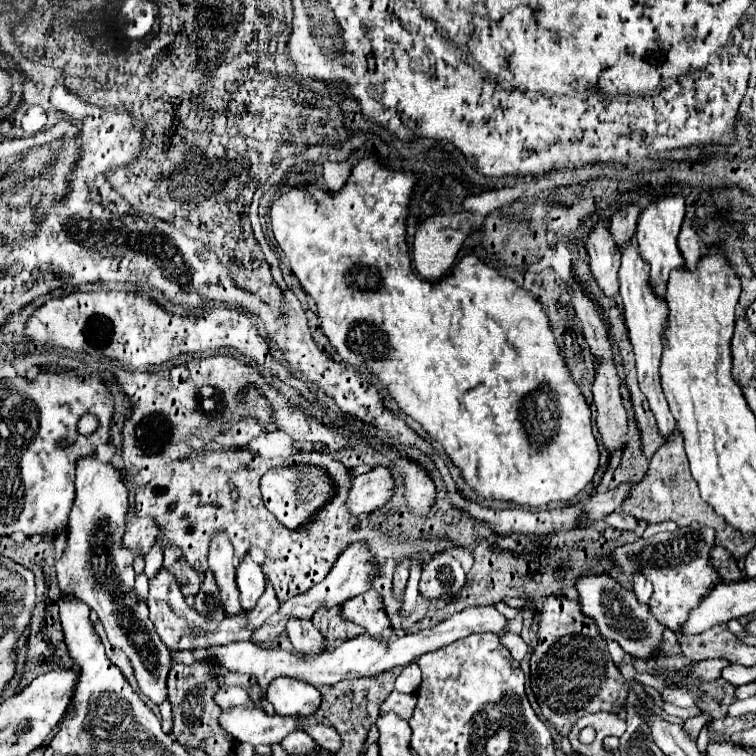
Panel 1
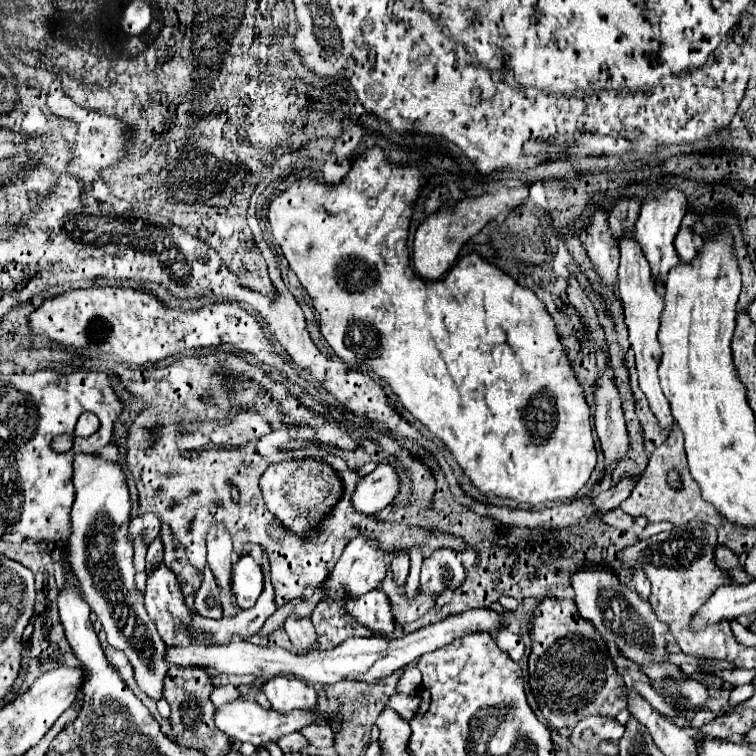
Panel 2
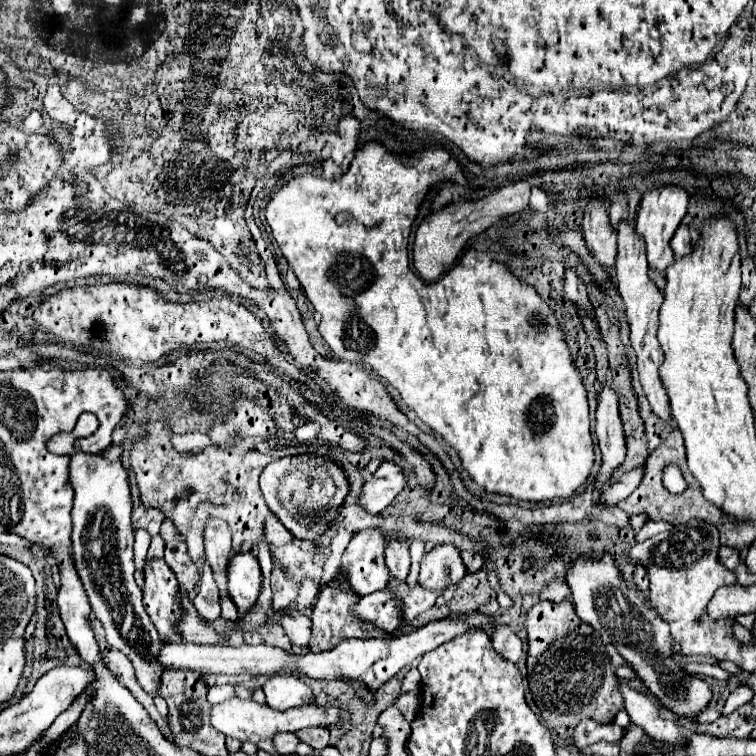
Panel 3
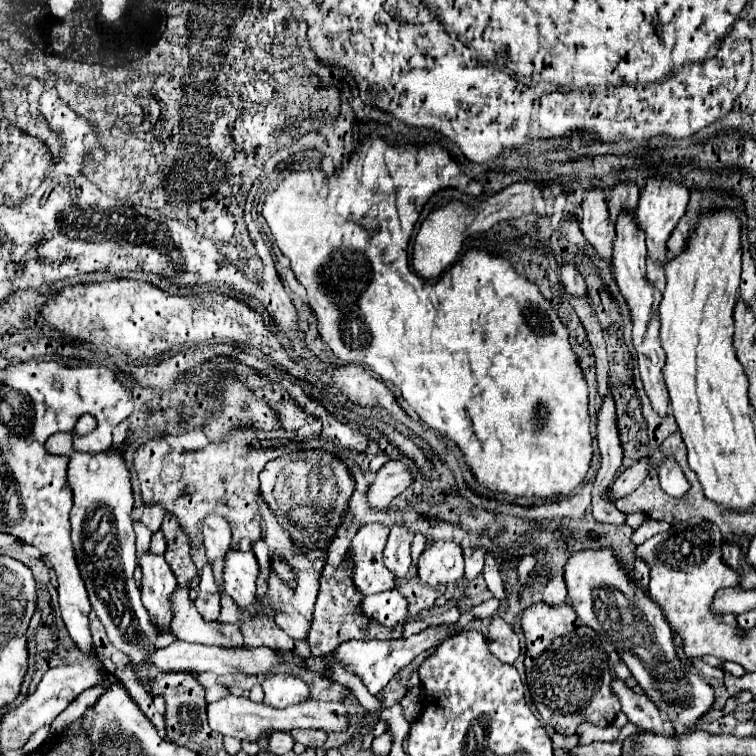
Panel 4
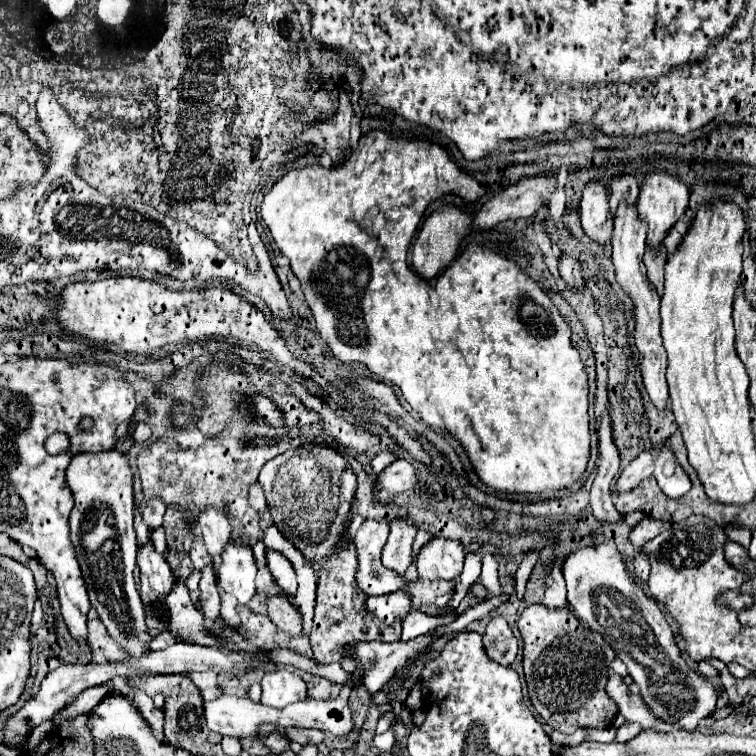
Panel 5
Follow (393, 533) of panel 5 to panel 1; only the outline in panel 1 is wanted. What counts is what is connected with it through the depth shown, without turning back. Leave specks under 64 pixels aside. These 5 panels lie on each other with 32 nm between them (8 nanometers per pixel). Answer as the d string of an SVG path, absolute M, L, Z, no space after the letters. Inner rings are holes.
M402 560L398 566L396 566L396 572L394 572L394 596L400 600L404 596L404 588L406 588L406 582L408 582L408 566L410 562L408 560Z

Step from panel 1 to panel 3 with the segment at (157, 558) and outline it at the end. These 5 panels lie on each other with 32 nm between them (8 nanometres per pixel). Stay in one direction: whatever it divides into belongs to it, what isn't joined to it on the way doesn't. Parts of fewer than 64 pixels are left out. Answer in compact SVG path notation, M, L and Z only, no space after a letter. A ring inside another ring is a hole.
M158 534L158 536L152 538L152 544L148 548L148 558L154 560L154 558L162 558L162 556L164 556L164 540Z

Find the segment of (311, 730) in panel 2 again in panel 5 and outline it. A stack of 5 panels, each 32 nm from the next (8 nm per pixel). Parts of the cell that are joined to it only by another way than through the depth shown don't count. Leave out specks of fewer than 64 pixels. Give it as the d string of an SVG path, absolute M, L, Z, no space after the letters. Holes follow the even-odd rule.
M290 728L286 734L290 736L292 742L298 742L302 746L306 746L306 744L318 746L324 740L324 732L320 732L320 730L296 730L296 728Z

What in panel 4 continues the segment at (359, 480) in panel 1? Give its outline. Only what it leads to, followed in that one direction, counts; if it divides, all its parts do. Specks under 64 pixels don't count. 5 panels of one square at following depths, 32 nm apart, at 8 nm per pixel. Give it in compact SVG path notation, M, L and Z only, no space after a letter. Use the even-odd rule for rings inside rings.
M386 462L378 472L376 478L368 484L366 500L372 510L386 510L394 496L406 490L412 482L408 468L402 462Z

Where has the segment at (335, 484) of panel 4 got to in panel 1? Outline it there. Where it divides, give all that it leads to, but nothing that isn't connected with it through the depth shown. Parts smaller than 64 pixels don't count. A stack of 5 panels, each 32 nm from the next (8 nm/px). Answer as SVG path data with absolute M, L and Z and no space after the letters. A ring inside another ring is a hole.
M290 466L290 468L272 468L262 476L260 490L264 496L266 508L286 526L300 528L300 524L312 516L322 504L326 504L334 492L332 482L324 470L312 466Z

